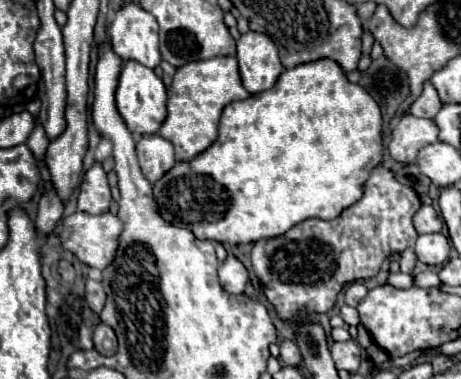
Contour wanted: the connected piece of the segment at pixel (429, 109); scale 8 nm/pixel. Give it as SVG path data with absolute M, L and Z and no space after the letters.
M426 81L426 83L424 83L424 91L422 91L422 95L412 103L410 113L416 115L416 117L428 117L428 119L432 119L432 117L440 111L440 107L442 107L442 101L440 101L440 97L438 97L434 85L432 85L430 81Z

